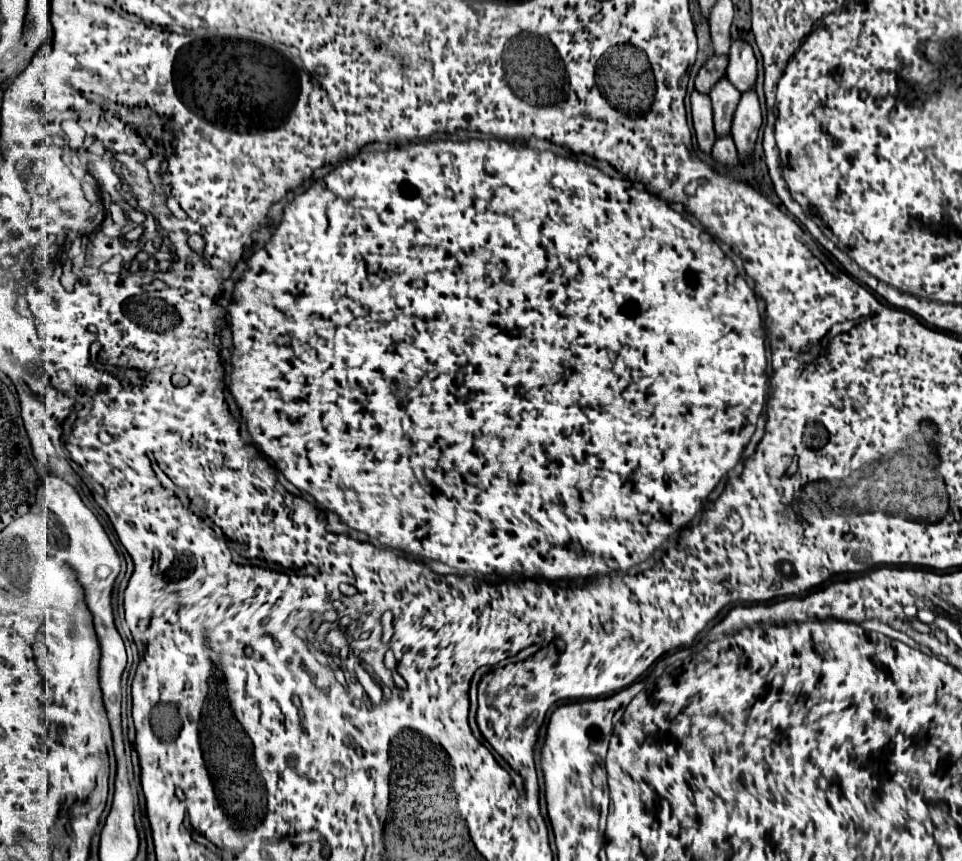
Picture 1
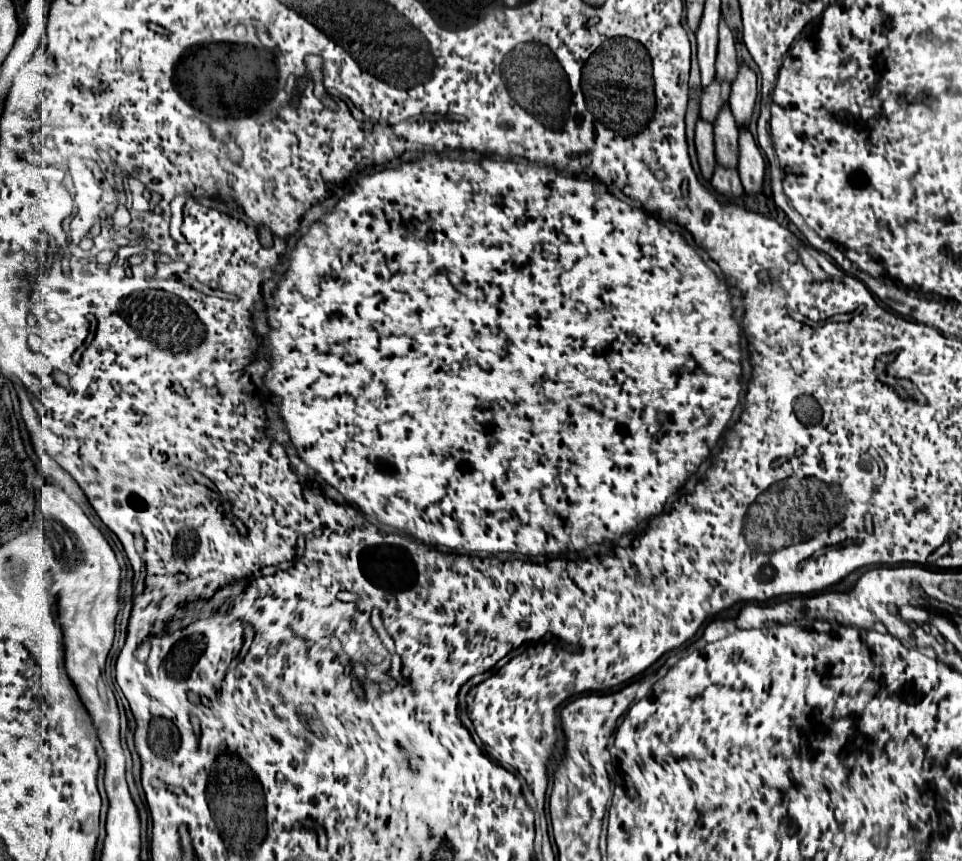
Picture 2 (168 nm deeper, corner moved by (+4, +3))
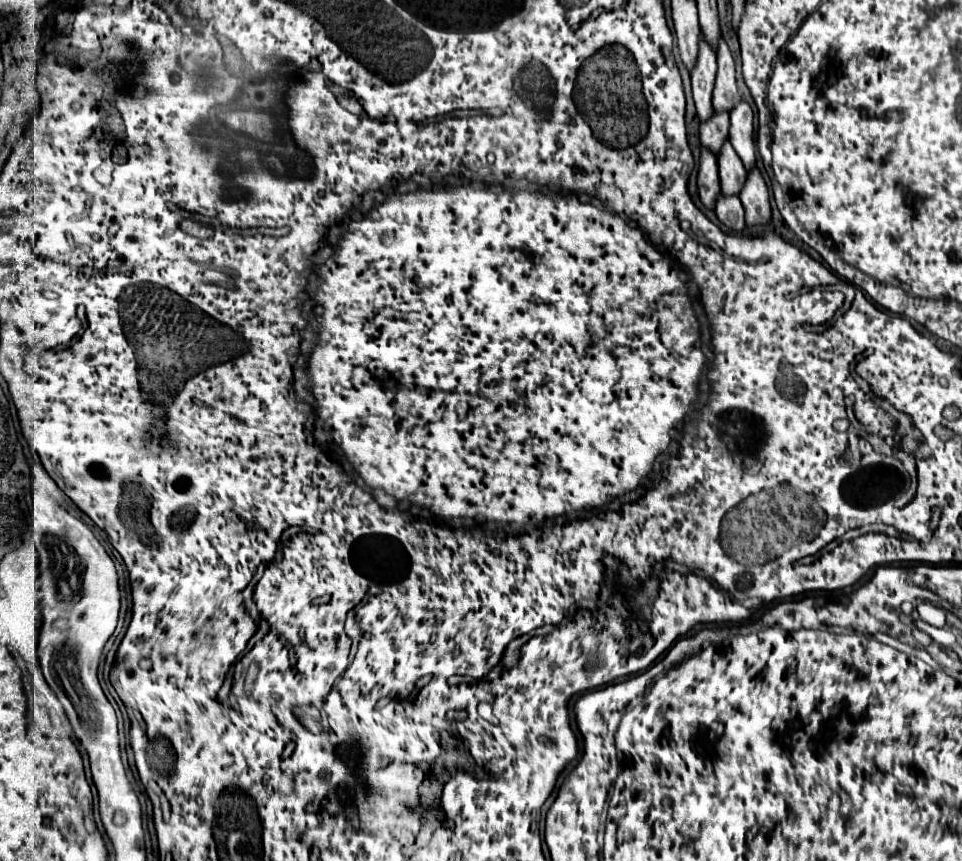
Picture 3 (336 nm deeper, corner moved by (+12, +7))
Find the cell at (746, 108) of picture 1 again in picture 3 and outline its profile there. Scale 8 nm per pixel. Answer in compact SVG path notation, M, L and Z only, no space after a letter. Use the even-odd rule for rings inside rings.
M756 167L748 169L746 181L740 189L740 201L746 209L746 225L762 225L770 221L770 201L766 183Z

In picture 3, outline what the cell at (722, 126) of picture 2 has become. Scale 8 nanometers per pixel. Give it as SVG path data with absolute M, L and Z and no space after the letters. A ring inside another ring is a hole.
M728 139L724 141L718 153L718 175L720 175L722 193L738 195L738 185L742 185L742 177L746 175L746 169Z

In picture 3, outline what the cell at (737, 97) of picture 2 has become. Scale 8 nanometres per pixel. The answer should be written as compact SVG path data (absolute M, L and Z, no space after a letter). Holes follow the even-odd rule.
M742 97L740 103L730 111L730 143L736 149L736 153L742 157L744 165L756 163L756 147L752 141L754 133L754 113L752 107Z

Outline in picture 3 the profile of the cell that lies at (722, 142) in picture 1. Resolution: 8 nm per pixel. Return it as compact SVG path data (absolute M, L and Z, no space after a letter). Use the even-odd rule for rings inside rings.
M720 193L714 211L716 211L718 219L726 227L736 229L736 231L744 229L744 207L742 207L738 195L724 195L724 193Z

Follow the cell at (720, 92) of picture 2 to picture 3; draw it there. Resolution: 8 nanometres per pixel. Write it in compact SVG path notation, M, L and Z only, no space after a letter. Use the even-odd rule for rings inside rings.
M716 111L710 119L700 123L700 141L712 153L718 153L718 145L728 137L728 111Z

